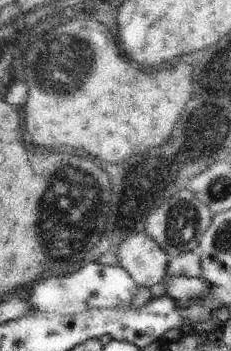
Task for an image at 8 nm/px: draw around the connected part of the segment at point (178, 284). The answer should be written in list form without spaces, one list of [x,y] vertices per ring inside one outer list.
[[[176,276],[166,282],[166,296],[176,300],[180,308],[192,306],[196,300],[204,300],[210,292],[210,284],[202,278],[184,278]]]

